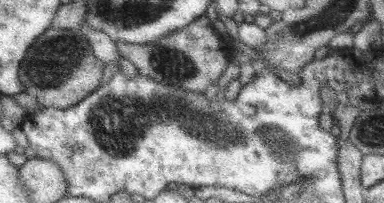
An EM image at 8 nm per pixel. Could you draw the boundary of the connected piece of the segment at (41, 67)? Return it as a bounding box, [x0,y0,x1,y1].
[19,26,106,109]

